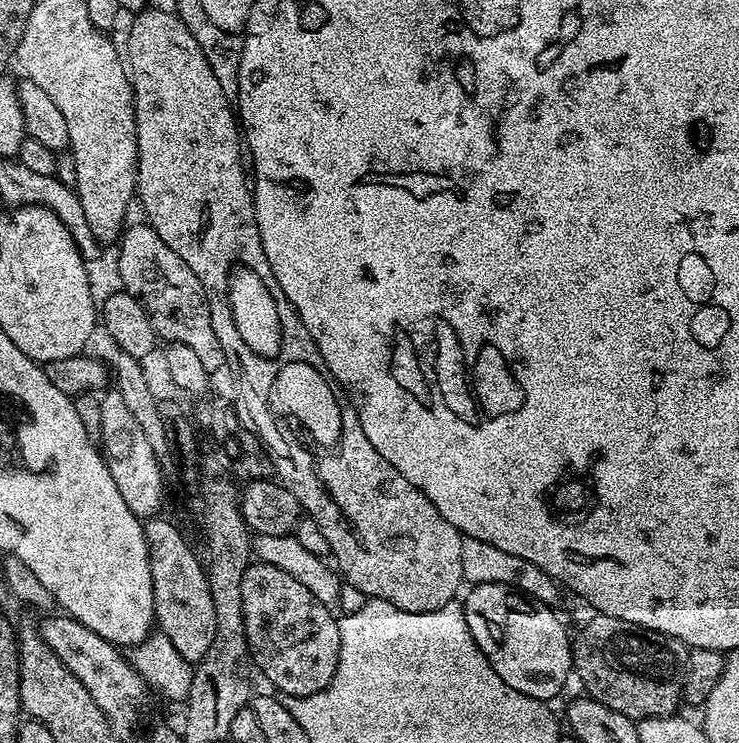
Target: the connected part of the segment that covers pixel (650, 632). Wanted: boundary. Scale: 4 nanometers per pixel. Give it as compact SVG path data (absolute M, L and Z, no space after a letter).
M599 614L593 617L572 640L574 676L584 683L583 691L603 706L637 722L673 715L684 700L690 655L688 645L653 628L622 622L622 618Z

